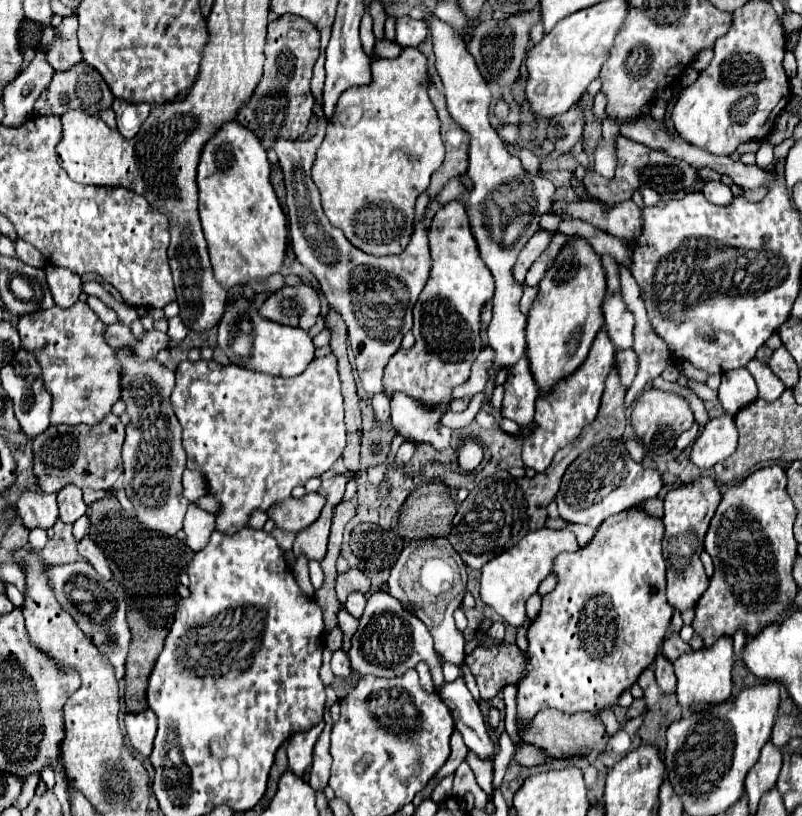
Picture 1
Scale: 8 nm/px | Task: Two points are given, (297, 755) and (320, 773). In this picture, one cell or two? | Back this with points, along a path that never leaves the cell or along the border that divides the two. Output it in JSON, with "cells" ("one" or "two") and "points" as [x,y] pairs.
{"cells":"two","points":[[310,768],[313,762],[314,746],[316,745],[316,742],[318,741],[320,734],[322,734],[322,732],[325,730],[326,721],[324,719]]}

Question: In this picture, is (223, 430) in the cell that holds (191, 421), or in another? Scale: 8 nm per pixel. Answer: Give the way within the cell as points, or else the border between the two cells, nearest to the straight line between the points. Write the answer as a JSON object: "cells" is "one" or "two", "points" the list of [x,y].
{"cells":"one","points":[[205,434]]}

